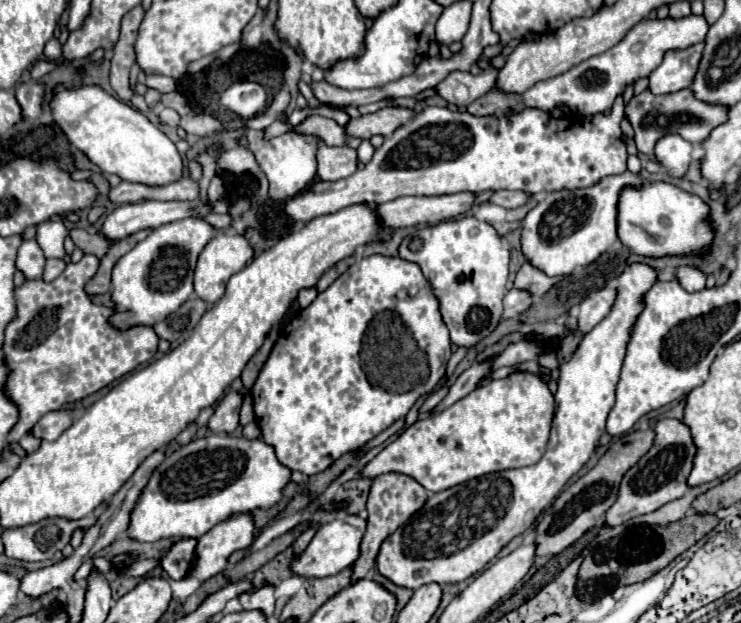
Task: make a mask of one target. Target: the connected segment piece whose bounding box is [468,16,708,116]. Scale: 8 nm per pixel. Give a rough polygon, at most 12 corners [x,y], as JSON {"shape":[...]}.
{"shape":[[704,16],[642,20],[614,48],[528,92],[490,88],[472,116],[568,106],[592,116],[668,50],[702,42]]}

